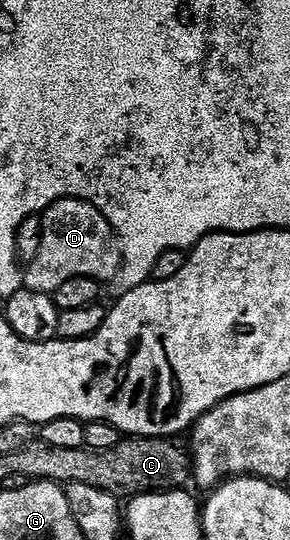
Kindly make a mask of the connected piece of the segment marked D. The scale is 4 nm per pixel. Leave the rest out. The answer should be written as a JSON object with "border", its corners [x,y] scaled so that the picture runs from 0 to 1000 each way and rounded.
{"border":[[[217,367],[148,391],[131,474],[93,487],[86,500],[97,502],[86,507],[79,502],[76,522],[93,535],[176,546],[190,546],[228,519],[269,511],[397,517],[414,506],[414,443],[324,378],[279,367]]]}

